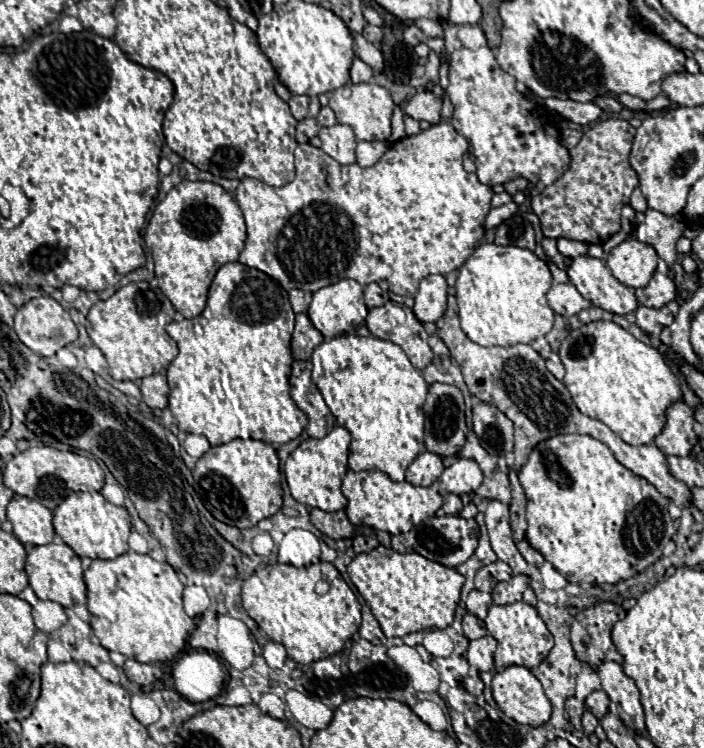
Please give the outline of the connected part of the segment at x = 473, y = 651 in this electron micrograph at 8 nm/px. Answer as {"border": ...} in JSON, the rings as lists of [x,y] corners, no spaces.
{"border":[[[484,636],[478,640],[472,640],[468,646],[468,662],[478,672],[486,672],[494,668],[494,650],[496,640],[492,636]]]}

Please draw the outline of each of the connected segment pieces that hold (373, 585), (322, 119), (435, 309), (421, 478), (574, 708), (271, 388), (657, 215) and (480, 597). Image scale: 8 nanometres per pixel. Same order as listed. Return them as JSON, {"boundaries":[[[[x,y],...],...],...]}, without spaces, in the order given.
{"boundaries":[[[[378,546],[368,554],[354,556],[348,564],[348,576],[388,638],[406,636],[424,628],[450,626],[460,602],[460,588],[464,584],[464,576],[454,568],[446,568],[416,552],[400,554],[384,546]]],[[[330,106],[320,108],[320,112],[318,112],[316,120],[320,122],[320,126],[334,126],[334,124],[336,124],[336,116],[334,116],[334,112],[332,112],[332,108],[330,108]]],[[[440,274],[426,276],[420,282],[420,290],[414,298],[416,302],[412,308],[420,322],[436,322],[444,314],[446,290],[448,290],[448,284],[446,284],[444,276],[440,276]]],[[[422,452],[406,470],[406,482],[412,486],[432,486],[444,470],[442,458],[432,452]]],[[[568,698],[566,700],[566,712],[570,716],[570,722],[574,724],[576,730],[582,730],[582,724],[580,724],[580,718],[584,714],[584,702],[576,700],[576,698]]],[[[228,262],[224,264],[212,284],[210,284],[210,290],[208,290],[208,300],[206,300],[206,308],[200,316],[196,318],[190,318],[190,320],[178,320],[178,322],[170,322],[166,324],[166,332],[174,338],[174,342],[178,344],[178,350],[180,354],[170,362],[168,370],[166,370],[166,376],[168,376],[168,386],[170,386],[170,404],[168,408],[172,410],[172,414],[176,416],[178,420],[178,428],[184,430],[184,432],[190,432],[190,434],[204,434],[208,438],[208,442],[212,446],[218,446],[218,444],[226,444],[230,440],[235,438],[254,440],[262,440],[262,442],[268,442],[268,444],[286,444],[294,438],[298,438],[302,434],[302,430],[306,428],[308,424],[308,416],[294,404],[294,400],[290,398],[290,384],[288,384],[288,378],[290,378],[290,368],[292,368],[292,352],[290,352],[290,338],[295,324],[295,313],[292,312],[292,306],[288,302],[288,292],[276,282],[272,280],[270,276],[266,276],[264,272],[256,270],[256,268],[248,268],[240,262]]],[[[646,210],[645,220],[636,226],[634,238],[656,248],[658,256],[672,268],[676,262],[676,240],[682,236],[682,216],[666,216],[658,210]]],[[[472,590],[472,592],[468,594],[468,600],[466,600],[468,612],[474,614],[474,616],[478,616],[480,620],[486,616],[486,612],[488,612],[488,608],[490,608],[492,604],[494,604],[494,602],[492,602],[492,596],[486,594],[486,592],[480,592],[480,590]]]]}

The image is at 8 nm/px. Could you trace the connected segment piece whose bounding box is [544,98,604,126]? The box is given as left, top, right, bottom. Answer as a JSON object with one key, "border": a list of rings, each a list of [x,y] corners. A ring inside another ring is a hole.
{"border":[[[546,98],[544,104],[558,112],[560,116],[564,116],[566,120],[572,120],[576,124],[588,126],[592,122],[596,122],[604,110],[598,108],[594,102],[574,102],[574,100],[558,100],[558,98]]]}

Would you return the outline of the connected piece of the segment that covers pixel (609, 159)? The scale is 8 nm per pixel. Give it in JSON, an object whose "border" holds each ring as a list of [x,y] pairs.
{"border":[[[608,118],[584,130],[582,140],[570,150],[572,164],[568,172],[532,198],[532,210],[540,218],[546,238],[604,244],[620,230],[620,210],[638,186],[638,176],[628,164],[634,134],[636,130],[620,118]]]}

